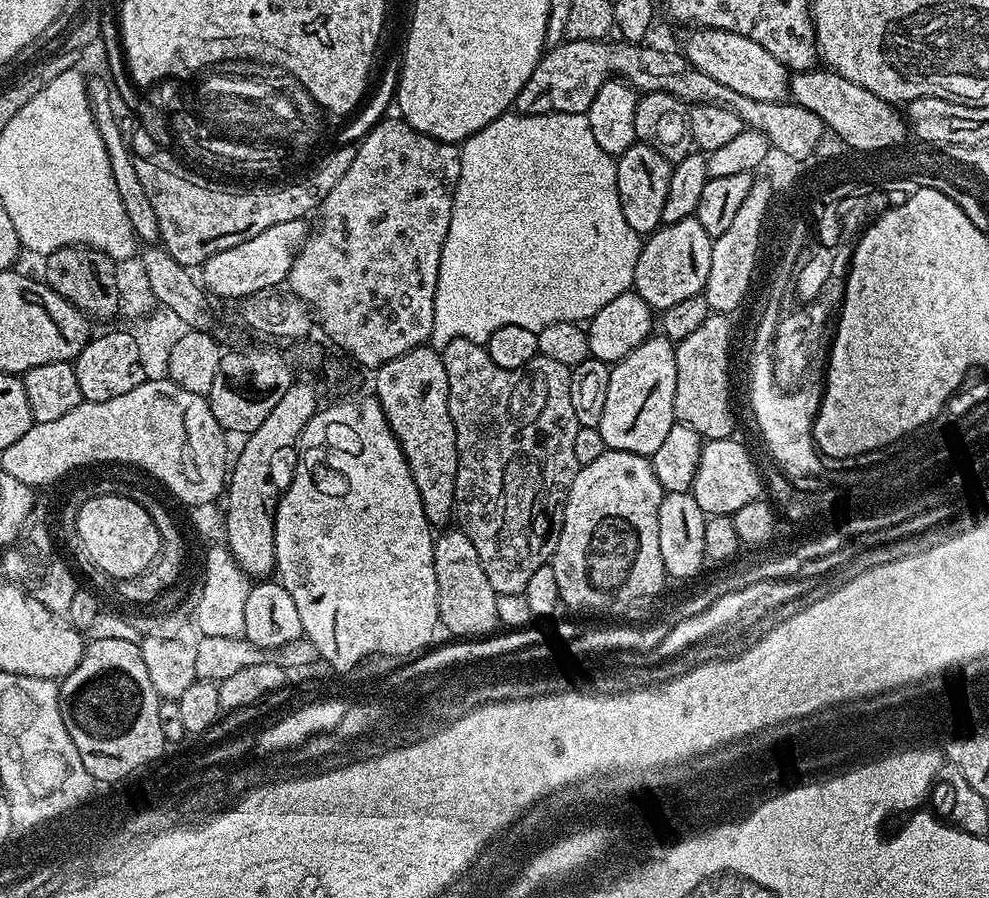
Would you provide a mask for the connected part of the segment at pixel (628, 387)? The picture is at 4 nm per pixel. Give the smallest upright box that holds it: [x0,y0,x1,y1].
[600,334,676,457]

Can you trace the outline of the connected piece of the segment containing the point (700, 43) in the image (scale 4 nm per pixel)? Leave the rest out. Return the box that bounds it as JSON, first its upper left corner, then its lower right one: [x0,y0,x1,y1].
[682,27,789,102]

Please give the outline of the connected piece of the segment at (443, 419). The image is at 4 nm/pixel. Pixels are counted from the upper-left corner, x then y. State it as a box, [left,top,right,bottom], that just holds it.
[374,346,458,526]

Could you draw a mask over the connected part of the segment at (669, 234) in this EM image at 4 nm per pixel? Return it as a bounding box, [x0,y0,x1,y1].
[632,215,713,310]

